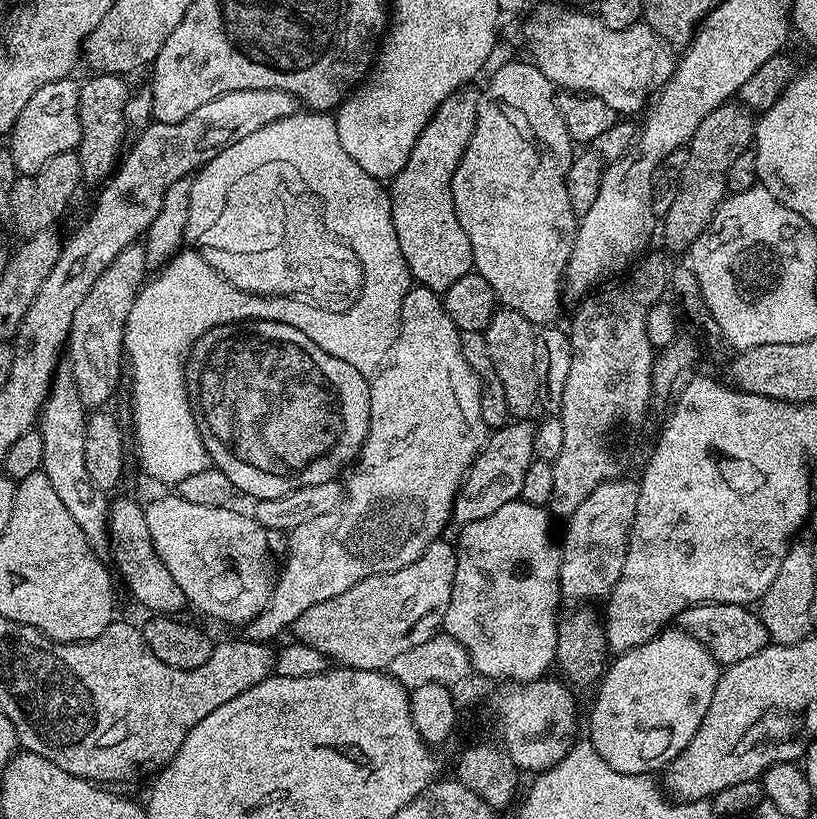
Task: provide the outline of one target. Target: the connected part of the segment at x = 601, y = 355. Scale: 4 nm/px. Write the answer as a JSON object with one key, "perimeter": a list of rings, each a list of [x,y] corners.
{"perimeter":[[[649,251],[627,275],[620,278],[625,280],[617,279],[611,286],[601,287],[579,301],[580,309],[572,320],[572,328],[570,327],[570,374],[566,378],[566,390],[562,394],[562,406],[558,413],[563,431],[562,451],[559,452],[558,458],[552,461],[554,494],[547,507],[553,517],[572,516],[574,510],[578,510],[578,506],[586,498],[586,494],[594,490],[594,486],[617,479],[623,473],[620,471],[624,468],[624,451],[635,442],[636,435],[644,428],[648,403],[654,400],[654,349],[646,334],[646,314],[650,312],[650,306],[661,303],[663,296],[660,295],[666,292],[670,284],[670,264],[664,261],[665,253],[651,252]]]}

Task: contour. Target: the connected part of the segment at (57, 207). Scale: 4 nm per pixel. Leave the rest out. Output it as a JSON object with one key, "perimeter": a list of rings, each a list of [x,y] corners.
{"perimeter":[[[76,150],[50,158],[50,162],[34,174],[17,175],[8,197],[8,206],[10,221],[21,232],[21,237],[27,238],[53,227],[57,223],[55,220],[67,210],[72,195],[82,188],[83,178],[80,153]]]}

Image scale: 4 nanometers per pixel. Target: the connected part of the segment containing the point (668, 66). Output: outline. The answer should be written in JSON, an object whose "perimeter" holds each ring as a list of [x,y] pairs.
{"perimeter":[[[544,8],[524,24],[527,55],[557,89],[568,94],[600,96],[618,114],[632,114],[649,103],[654,90],[671,78],[677,66],[673,49],[649,24],[638,23],[626,30],[610,30],[599,15]]]}

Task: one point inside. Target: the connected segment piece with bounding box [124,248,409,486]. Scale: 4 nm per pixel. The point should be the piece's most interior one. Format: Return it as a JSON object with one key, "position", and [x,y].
{"position":[187,297]}

